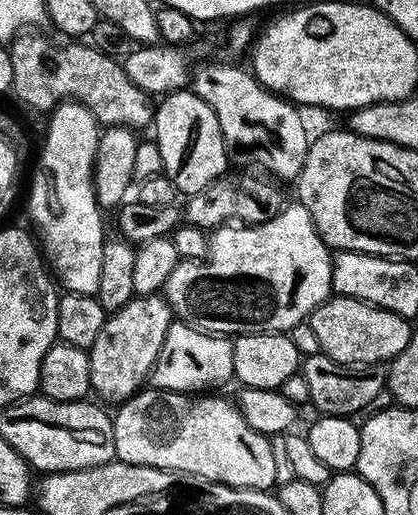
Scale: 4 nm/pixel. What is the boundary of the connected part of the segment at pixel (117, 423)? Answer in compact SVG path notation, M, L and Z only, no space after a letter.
M145 389L140 393L128 399L127 402L120 404L119 410L116 412L113 428L115 429L115 449L117 450L117 459L125 462L132 467L151 464L155 469L160 471L178 471L184 475L194 475L195 477L203 477L207 481L215 481L222 483L228 487L248 487L251 491L268 491L272 492L278 486L277 479L277 459L279 463L279 455L273 452L270 436L255 433L255 429L251 429L251 425L247 425L247 421L243 417L240 406L228 403L225 399L209 399L213 397L194 397L189 393L180 391L159 391L156 389Z

